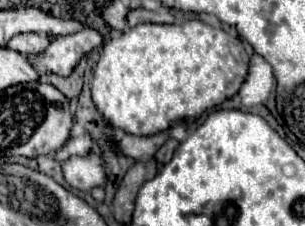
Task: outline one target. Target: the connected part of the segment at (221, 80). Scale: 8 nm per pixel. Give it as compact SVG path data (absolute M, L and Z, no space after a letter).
M201 21L185 23L141 23L103 45L101 57L93 71L93 103L103 117L117 129L131 135L153 135L167 131L173 123L183 119L197 119L209 107L223 103L237 95L249 73L249 55L241 39L231 37L219 27Z

